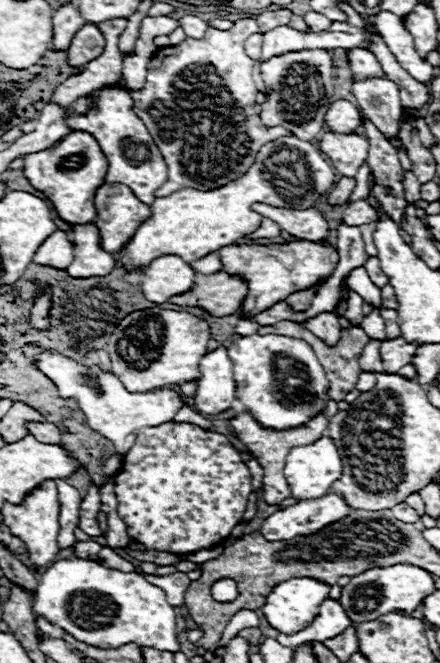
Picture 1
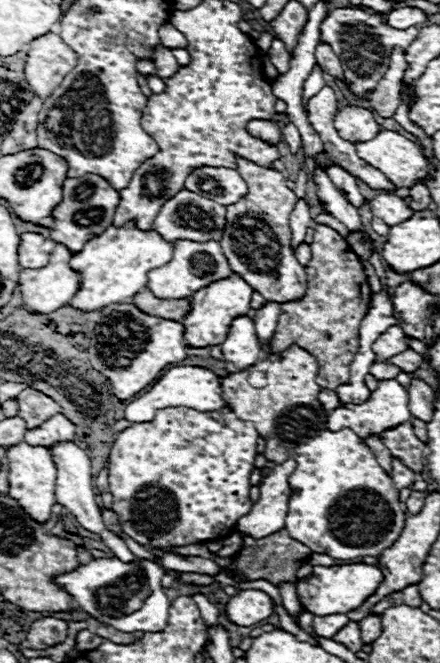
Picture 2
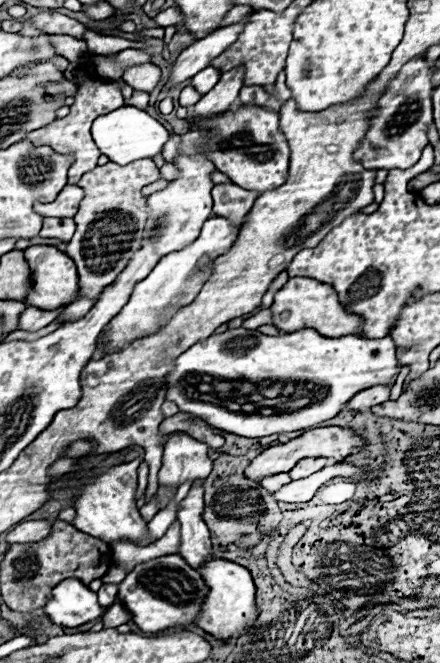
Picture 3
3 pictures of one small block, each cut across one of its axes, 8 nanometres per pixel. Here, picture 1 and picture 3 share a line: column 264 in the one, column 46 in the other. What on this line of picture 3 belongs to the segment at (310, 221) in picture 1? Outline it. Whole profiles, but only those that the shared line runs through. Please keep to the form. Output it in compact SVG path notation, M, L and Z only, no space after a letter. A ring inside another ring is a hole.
M66 184L64 190L58 194L58 198L52 204L36 204L34 210L44 218L60 218L60 216L74 216L80 200L84 198L84 192L78 186Z

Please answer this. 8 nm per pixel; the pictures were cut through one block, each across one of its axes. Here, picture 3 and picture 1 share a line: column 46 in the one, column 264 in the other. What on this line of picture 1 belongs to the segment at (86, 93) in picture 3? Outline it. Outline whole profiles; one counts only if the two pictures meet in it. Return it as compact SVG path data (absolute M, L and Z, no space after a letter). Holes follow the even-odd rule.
M242 18L242 20L236 20L234 26L230 30L218 30L218 28L212 28L208 26L206 34L196 40L196 38L186 38L184 42L180 42L178 46L166 46L166 48L158 48L158 52L154 54L154 58L150 60L148 64L148 80L146 80L146 86L142 90L130 90L132 98L134 98L134 112L140 116L140 120L146 124L148 132L152 134L156 146L160 148L162 156L164 156L164 162L166 162L166 168L168 168L168 180L154 192L156 198L160 196L168 196L180 188L220 188L232 180L238 180L240 176L244 176L244 172L248 172L248 168L256 162L256 152L272 142L272 140L278 140L280 136L292 136L292 132L288 132L286 128L268 128L262 124L260 116L254 112L254 98L258 94L254 82L252 82L252 66L254 66L254 60L246 56L246 50L244 50L244 42L250 34L256 34L258 32L258 24L254 18Z

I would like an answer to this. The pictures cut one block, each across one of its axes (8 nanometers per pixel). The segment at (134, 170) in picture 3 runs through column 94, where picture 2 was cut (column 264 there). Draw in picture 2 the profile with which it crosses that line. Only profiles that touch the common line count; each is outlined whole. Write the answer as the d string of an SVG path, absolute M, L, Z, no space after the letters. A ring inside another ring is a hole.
M236 156L236 166L248 184L248 194L236 204L226 206L228 224L220 240L224 256L228 258L230 268L266 300L294 300L306 292L306 272L292 252L292 232L288 224L288 216L296 204L296 194L286 186L286 174L276 168L262 168L240 156Z

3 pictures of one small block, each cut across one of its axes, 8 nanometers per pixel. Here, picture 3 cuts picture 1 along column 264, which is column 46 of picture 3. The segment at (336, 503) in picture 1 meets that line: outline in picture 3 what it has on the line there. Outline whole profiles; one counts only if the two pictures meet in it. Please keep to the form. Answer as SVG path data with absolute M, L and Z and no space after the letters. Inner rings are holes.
M24 520L20 524L16 524L8 536L6 542L8 544L24 544L24 542L40 542L44 538L50 536L52 524L48 520Z

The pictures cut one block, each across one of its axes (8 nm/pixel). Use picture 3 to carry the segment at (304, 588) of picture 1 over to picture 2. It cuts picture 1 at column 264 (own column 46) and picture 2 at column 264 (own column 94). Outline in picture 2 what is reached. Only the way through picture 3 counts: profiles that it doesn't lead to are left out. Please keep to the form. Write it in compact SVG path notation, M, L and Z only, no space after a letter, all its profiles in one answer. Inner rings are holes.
M240 590L226 604L226 618L236 626L254 626L272 612L274 604L262 590Z

